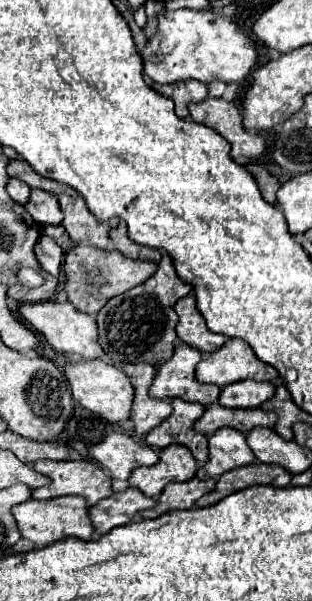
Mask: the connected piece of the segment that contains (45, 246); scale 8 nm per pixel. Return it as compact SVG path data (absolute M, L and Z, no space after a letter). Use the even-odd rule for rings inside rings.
M43 234L39 242L35 244L35 254L43 270L47 270L51 276L59 276L61 262L63 262L63 250L53 238Z

